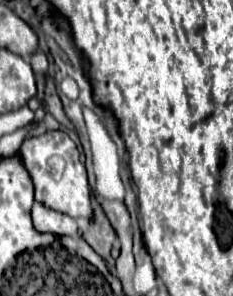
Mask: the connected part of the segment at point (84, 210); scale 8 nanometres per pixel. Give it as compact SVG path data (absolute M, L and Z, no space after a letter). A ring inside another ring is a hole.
M49 131L41 137L29 137L23 141L19 153L17 153L29 171L33 185L35 185L35 199L43 203L45 207L51 207L55 211L61 211L71 217L83 217L87 221L93 221L93 209L91 209L91 189L87 181L85 165L79 159L77 145L69 139L63 131Z

